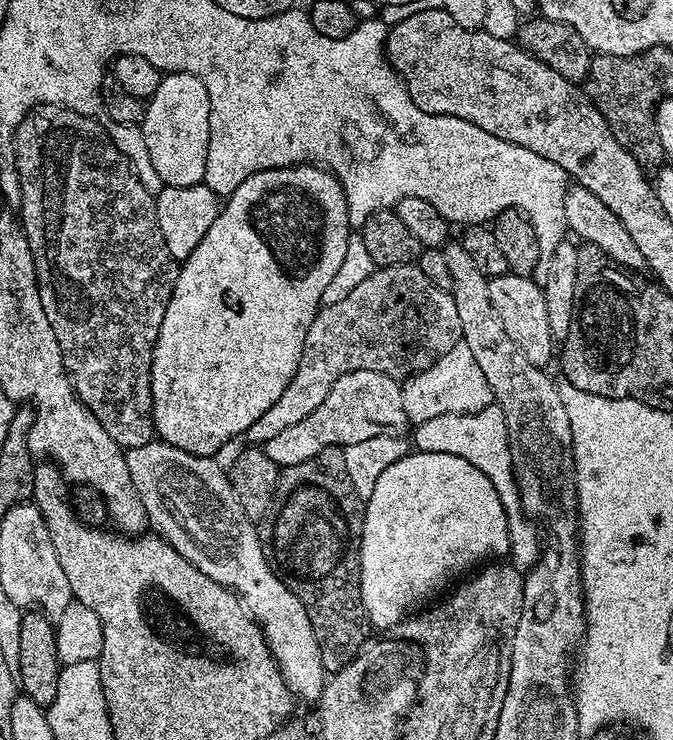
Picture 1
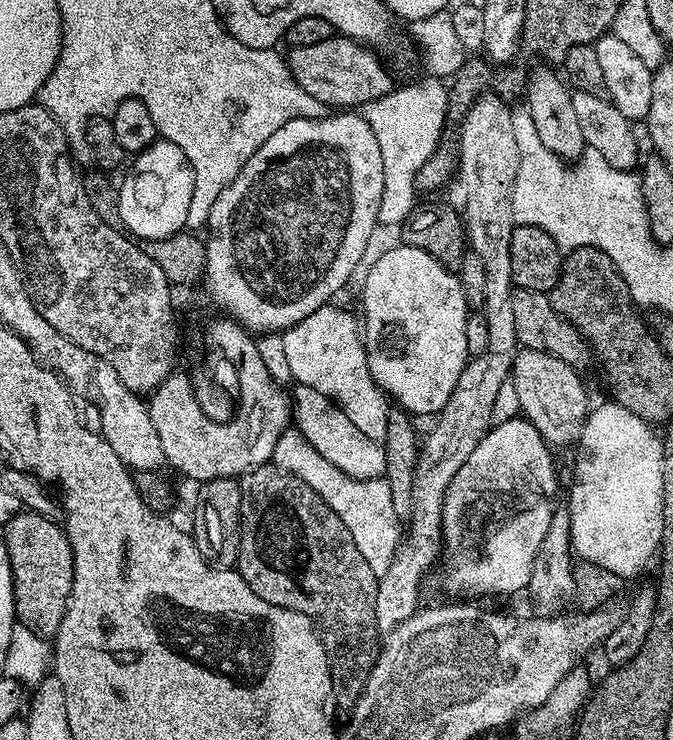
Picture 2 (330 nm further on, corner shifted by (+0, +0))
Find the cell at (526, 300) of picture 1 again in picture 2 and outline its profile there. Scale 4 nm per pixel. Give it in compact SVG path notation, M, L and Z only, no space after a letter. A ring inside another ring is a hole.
M521 347L512 360L510 373L510 392L516 395L516 404L521 408L523 419L529 420L542 434L542 438L550 446L556 444L577 443L584 420L590 411L588 392L580 381L581 373L572 368L562 358L554 358L554 354L546 354L542 350Z

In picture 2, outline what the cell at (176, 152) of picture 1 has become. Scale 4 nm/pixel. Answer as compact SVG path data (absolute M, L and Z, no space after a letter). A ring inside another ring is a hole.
M157 138L146 150L135 153L133 160L136 161L118 191L116 212L120 216L119 223L140 242L165 240L175 232L185 231L190 198L194 198L194 174L186 154L182 154L174 142Z

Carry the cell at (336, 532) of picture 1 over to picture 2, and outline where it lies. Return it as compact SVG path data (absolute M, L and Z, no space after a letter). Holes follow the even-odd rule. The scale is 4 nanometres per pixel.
M271 463L252 468L239 477L240 493L240 543L236 554L235 571L248 583L250 590L258 594L266 602L274 606L282 606L286 610L294 610L306 614L316 625L320 640L328 655L328 665L332 671L331 703L343 714L351 713L358 702L366 682L370 678L376 657L382 647L381 637L376 630L376 614L374 606L378 602L378 577L362 558L362 550L354 546L354 538L350 538L350 530L294 474L284 472Z

